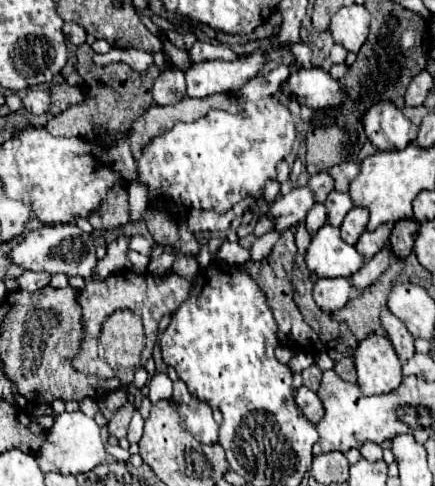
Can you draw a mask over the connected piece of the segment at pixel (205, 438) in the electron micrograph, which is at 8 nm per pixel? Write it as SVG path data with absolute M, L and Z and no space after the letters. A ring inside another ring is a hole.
M182 381L173 382L172 401L178 407L184 429L192 433L200 443L218 443L218 425L212 417L212 409L206 403L196 401Z

